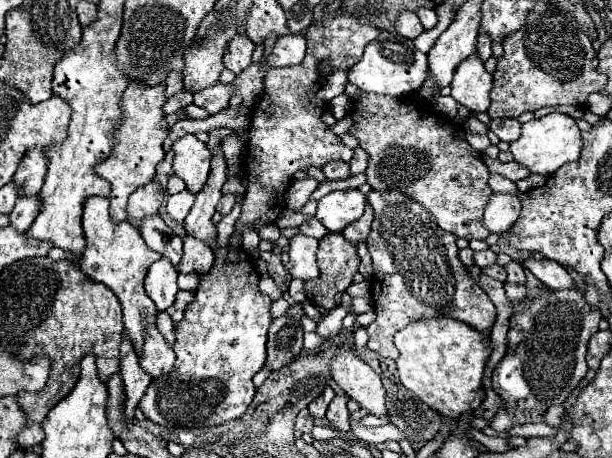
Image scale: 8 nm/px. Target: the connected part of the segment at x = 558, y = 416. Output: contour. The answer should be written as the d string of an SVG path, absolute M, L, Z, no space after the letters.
M550 406L550 408L542 414L542 420L544 420L546 424L558 428L558 424L562 424L562 414L564 414L564 412L566 412L566 410L564 410L562 406Z

